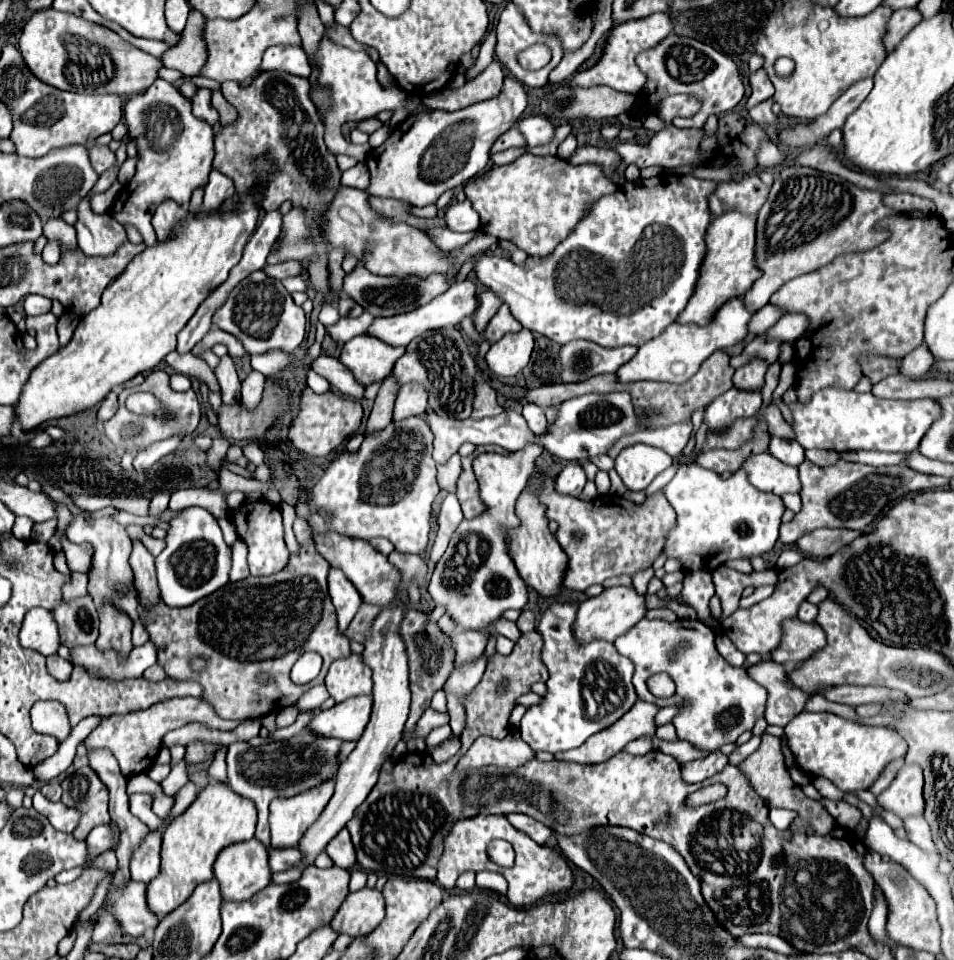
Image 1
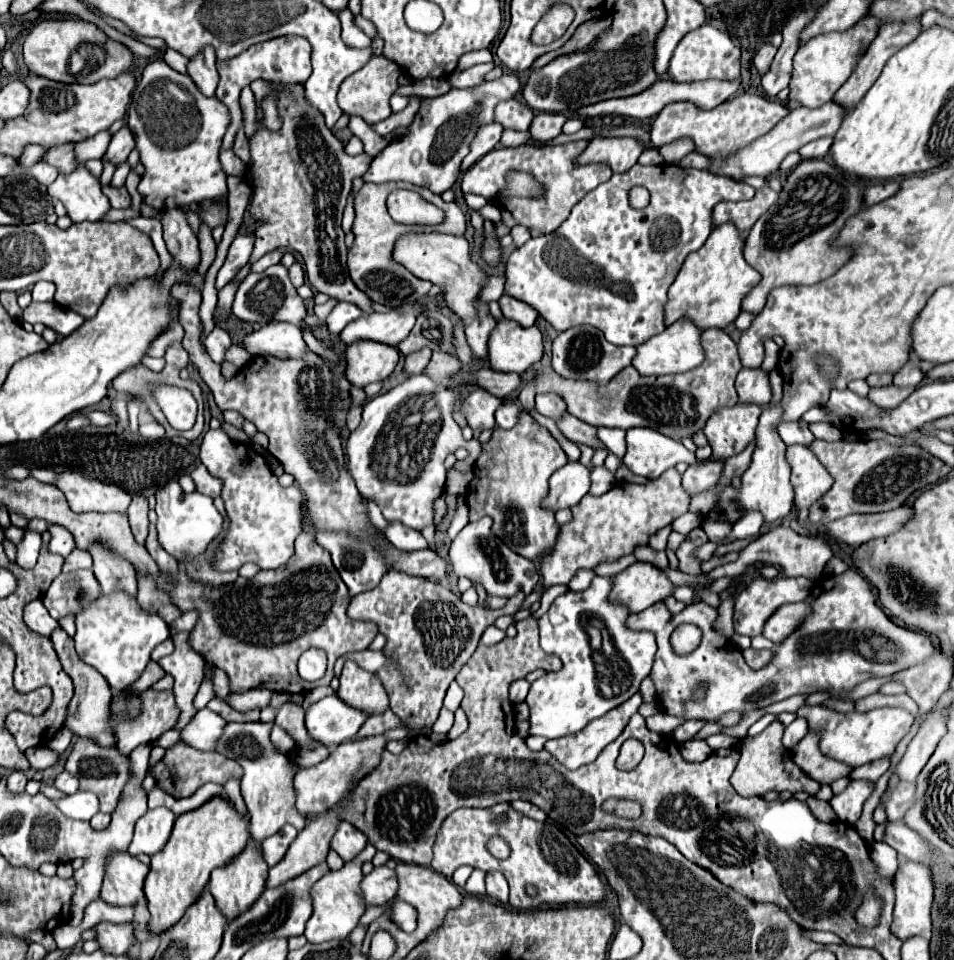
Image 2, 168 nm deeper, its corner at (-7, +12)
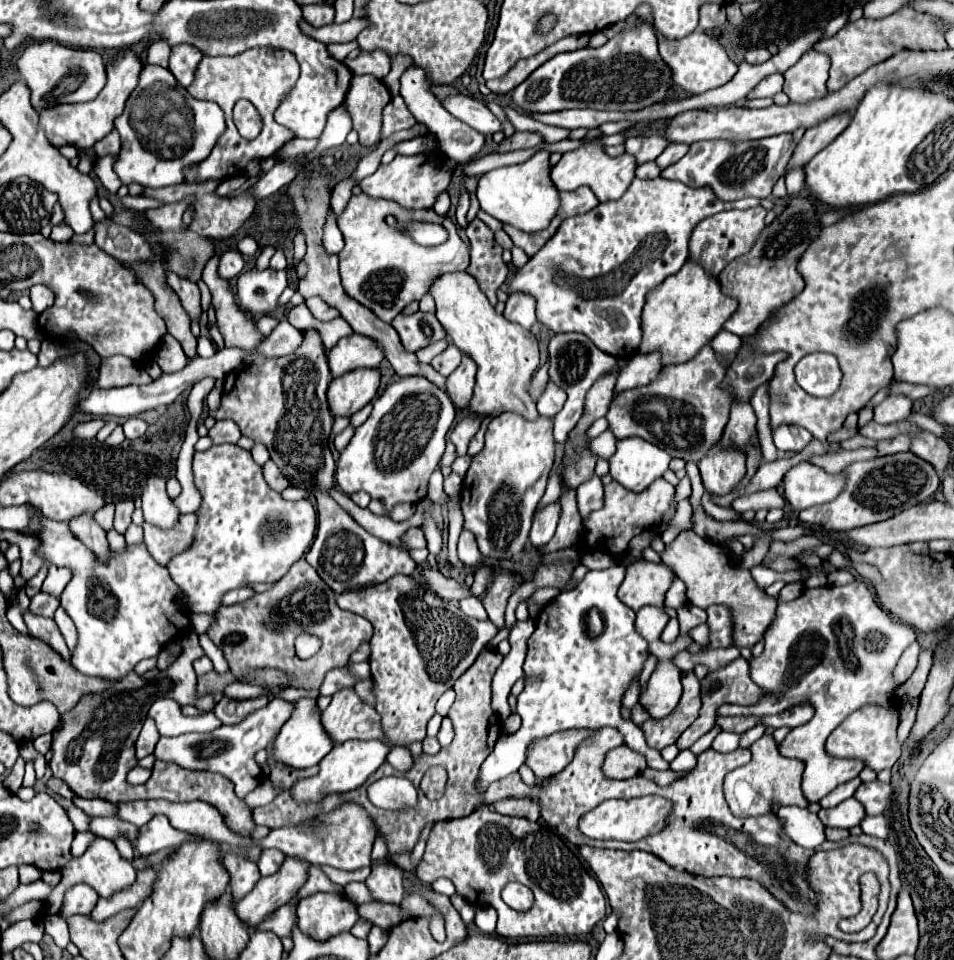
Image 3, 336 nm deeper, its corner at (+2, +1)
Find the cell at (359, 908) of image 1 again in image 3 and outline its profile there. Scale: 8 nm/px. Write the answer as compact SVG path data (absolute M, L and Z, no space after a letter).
M383 862L377 864L369 878L365 880L365 886L371 892L371 898L377 902L387 902L387 904L401 904L405 898L405 888L403 888L403 870L395 864Z

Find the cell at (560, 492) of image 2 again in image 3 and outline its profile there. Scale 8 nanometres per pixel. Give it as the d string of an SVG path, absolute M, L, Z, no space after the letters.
M551 502L551 504L547 504L547 506L543 506L535 512L533 528L531 528L531 534L529 534L529 540L531 540L533 546L539 548L553 538L559 516L561 516L561 504L559 502Z

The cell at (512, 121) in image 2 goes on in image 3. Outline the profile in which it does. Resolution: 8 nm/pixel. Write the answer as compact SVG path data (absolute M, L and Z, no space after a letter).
M451 96L443 102L443 106L459 120L481 132L483 136L493 136L495 132L503 132L501 120L479 100L471 96Z

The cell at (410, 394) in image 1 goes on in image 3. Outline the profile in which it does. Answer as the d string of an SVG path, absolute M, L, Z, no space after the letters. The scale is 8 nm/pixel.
M449 346L449 348L445 348L441 354L437 354L437 356L433 358L431 366L433 366L439 374L449 376L449 374L459 366L459 362L461 362L461 352L459 352L459 348L457 348L457 346Z

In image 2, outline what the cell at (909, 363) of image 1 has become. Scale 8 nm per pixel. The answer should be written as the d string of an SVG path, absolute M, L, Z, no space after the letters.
M912 357L896 375L894 375L894 385L896 387L918 387L924 379L924 373L916 365L918 361Z

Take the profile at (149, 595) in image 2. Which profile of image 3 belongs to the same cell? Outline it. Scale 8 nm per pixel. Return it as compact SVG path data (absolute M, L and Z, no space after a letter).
M115 529L107 532L107 540L111 550L116 553L123 553L127 548L124 535L119 534Z

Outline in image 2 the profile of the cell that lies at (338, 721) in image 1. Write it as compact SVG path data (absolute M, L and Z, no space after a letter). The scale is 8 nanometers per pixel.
M330 695L306 709L306 729L316 743L336 747L352 739L366 717L368 715L362 715L358 709L342 703L336 695Z

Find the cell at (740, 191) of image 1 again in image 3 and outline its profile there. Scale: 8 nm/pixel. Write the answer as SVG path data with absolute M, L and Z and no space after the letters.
M755 206L749 210L727 210L727 212L713 214L711 218L701 220L701 224L697 224L697 228L691 234L689 258L703 264L705 270L711 272L713 276L719 276L721 270L733 258L749 252L757 234L765 228L765 214L767 214L767 210L763 206Z

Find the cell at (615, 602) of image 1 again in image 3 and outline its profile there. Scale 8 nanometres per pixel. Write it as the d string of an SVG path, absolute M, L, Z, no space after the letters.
M637 560L627 566L625 580L619 588L619 600L635 612L643 606L665 608L665 592L673 580L675 574L665 564Z

